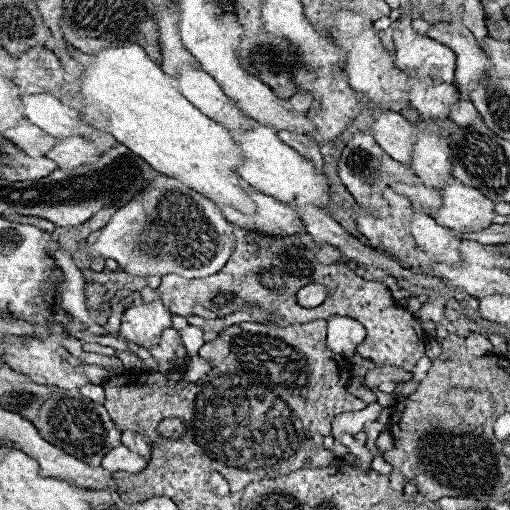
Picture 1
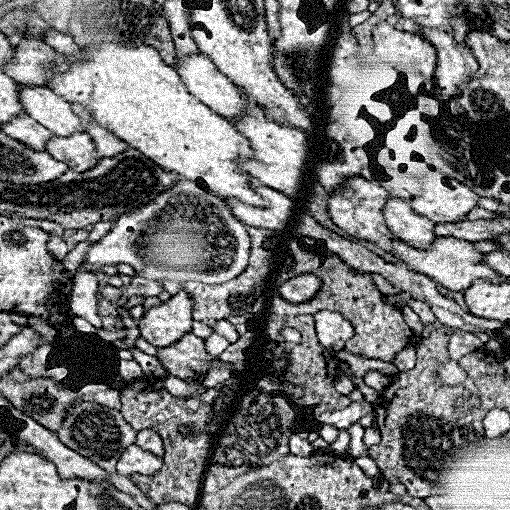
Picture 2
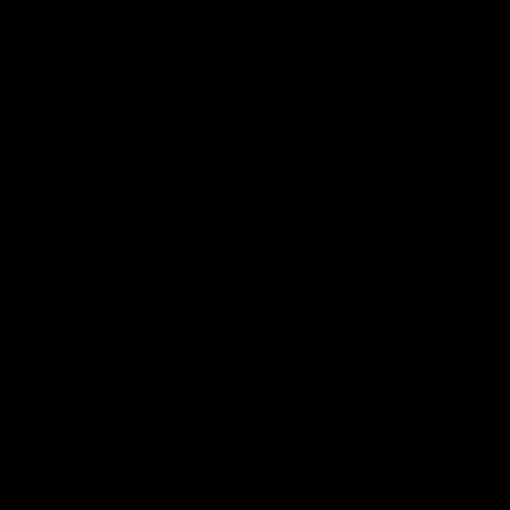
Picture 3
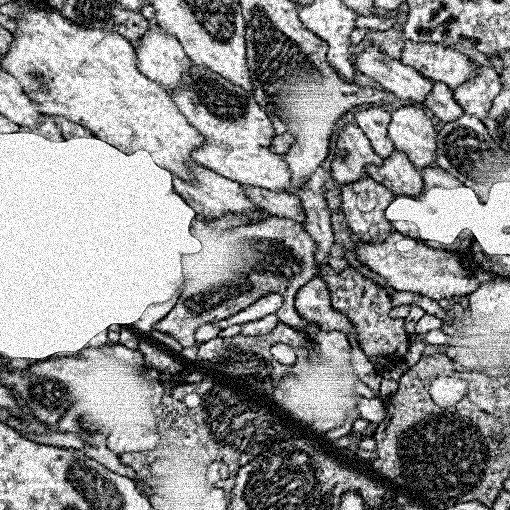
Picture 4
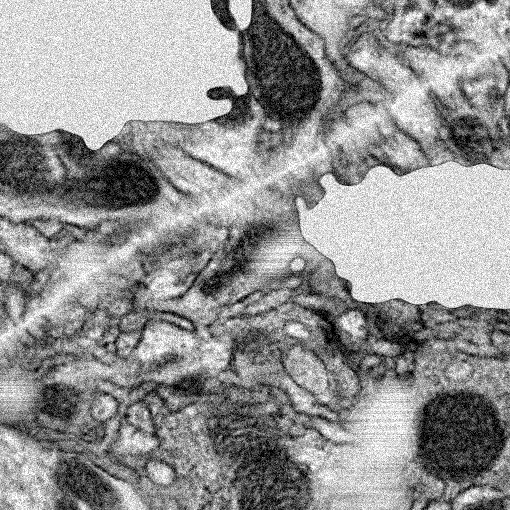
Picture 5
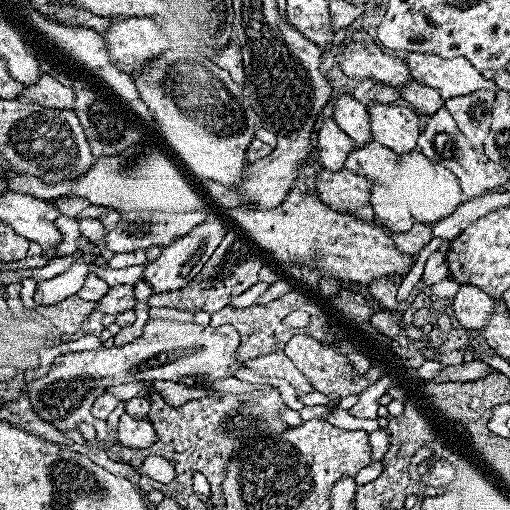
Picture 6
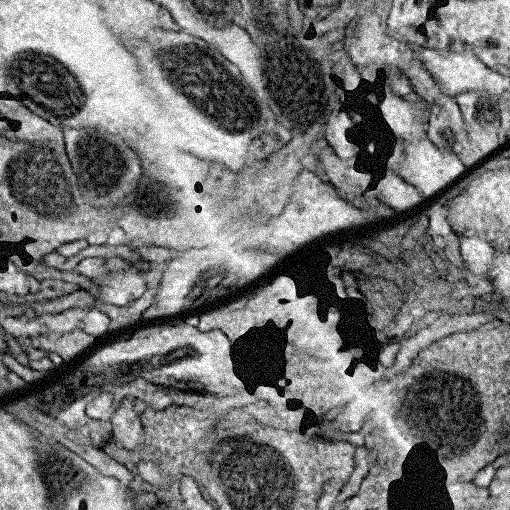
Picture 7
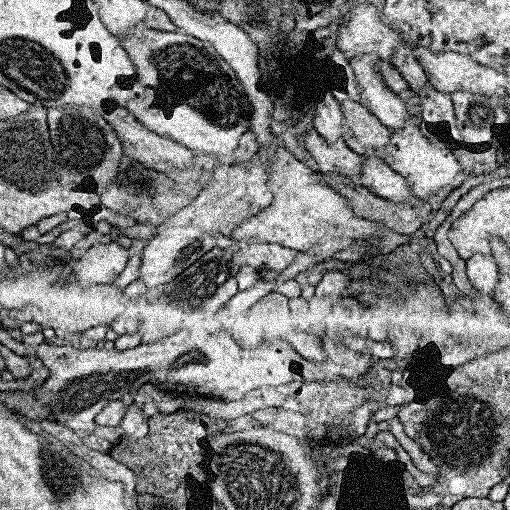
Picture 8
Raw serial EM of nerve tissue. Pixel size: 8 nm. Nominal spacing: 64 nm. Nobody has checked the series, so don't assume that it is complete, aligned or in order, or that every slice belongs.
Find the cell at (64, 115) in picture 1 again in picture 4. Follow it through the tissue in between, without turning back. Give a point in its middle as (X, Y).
(5, 94)

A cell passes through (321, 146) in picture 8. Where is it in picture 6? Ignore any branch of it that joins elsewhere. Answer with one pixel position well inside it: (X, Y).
(343, 191)

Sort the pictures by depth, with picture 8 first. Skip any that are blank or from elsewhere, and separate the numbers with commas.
8, 7, 6, 5, 4, 2, 1

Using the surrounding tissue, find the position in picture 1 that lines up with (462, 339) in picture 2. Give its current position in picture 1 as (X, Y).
(475, 342)

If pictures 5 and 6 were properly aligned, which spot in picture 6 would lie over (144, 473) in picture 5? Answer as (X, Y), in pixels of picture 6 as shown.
(143, 470)

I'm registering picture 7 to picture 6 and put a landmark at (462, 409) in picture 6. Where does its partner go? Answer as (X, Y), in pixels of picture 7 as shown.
(470, 365)

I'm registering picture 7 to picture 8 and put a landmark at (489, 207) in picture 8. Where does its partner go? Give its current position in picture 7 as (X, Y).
(484, 186)

